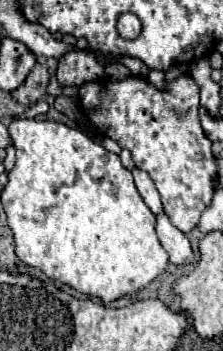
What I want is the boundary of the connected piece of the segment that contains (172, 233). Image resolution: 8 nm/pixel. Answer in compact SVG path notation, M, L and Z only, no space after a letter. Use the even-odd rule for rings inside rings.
M164 213L156 215L156 235L158 235L162 247L168 251L170 263L174 263L174 265L192 263L194 253L192 253L188 237L180 229L176 229Z

